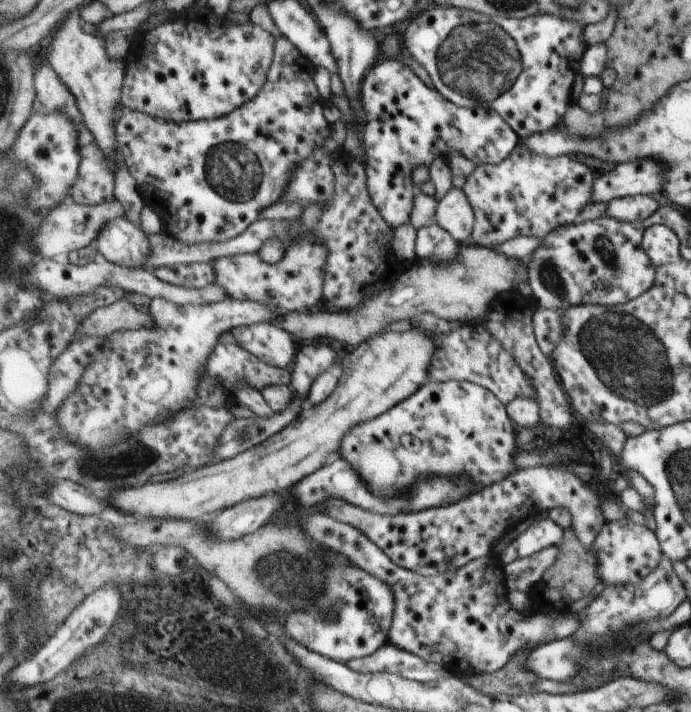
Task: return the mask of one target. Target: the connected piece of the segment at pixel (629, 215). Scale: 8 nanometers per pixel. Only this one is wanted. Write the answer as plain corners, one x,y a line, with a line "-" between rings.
650,195
624,196
609,201
604,212
618,221
643,220
659,206
655,201

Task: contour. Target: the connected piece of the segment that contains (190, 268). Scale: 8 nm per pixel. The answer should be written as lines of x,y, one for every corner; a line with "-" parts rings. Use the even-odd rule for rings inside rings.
211,263
165,265
154,273
165,282
185,288
202,289
216,282
215,267

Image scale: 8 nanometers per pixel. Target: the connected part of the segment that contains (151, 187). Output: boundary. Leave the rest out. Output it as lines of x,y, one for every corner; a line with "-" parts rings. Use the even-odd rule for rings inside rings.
279,37
274,40
272,64
261,90
225,118
177,124
147,113
125,111
116,126
118,150
123,153
137,181
145,206
149,205
158,212
167,224
165,228
169,235
189,246
225,242
243,233
260,218
264,208
282,198
298,163
322,146
331,129
321,116
321,108
311,108
319,100
311,80
313,69
313,63
307,56
302,55
290,41

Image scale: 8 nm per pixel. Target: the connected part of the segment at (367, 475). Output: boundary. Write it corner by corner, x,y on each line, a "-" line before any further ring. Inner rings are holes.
446,380
427,382
391,409
368,421
353,425
341,442
339,456
343,458
363,480
362,484
373,495
397,498
407,492
413,482
429,482
430,477
462,477
474,485
475,492
489,485
496,485
516,472
515,434
511,419
507,416
503,403
490,390
469,381
-
401,434
409,434
421,442
417,452
409,452
399,443

